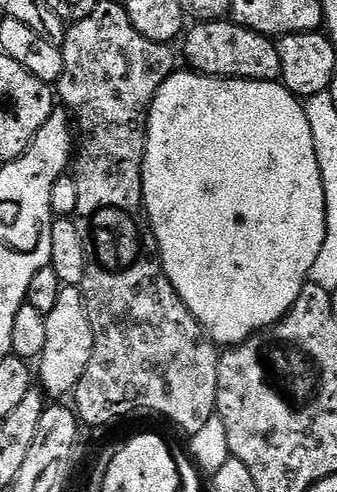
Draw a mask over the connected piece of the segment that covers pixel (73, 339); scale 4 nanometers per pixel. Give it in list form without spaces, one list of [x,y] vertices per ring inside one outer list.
[[[62,286],[59,292],[59,301],[51,312],[45,315],[47,320],[47,344],[43,348],[39,359],[41,365],[40,389],[50,399],[65,400],[77,389],[79,380],[87,372],[87,364],[91,364],[93,355],[93,333],[91,320],[87,316],[85,298],[76,286]]]

